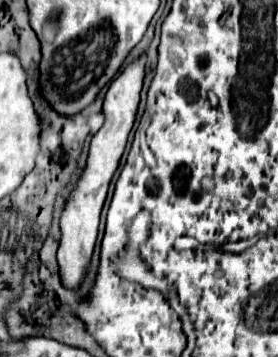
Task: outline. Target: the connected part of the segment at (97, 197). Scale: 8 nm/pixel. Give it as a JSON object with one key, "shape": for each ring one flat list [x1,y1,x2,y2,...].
{"shape":[[140,61,130,63,122,75,118,75,112,83,110,89,106,93,104,99,104,117,106,123,102,125,102,129,92,137,90,143,90,151,86,157,86,167,74,187,74,191,68,195,64,209,60,213,60,247,58,247,58,265,60,265,60,277,64,287,78,287,82,283,84,271,90,263,92,251,94,251,94,243,96,243,96,235,98,235,98,221,100,221,100,211,102,205,106,201,106,191,110,185,112,175,118,169,120,157,124,153,126,147,126,139,128,133,134,125,134,117,136,117,136,109,140,103,140,89,142,89,142,81,144,81,144,65]]}

